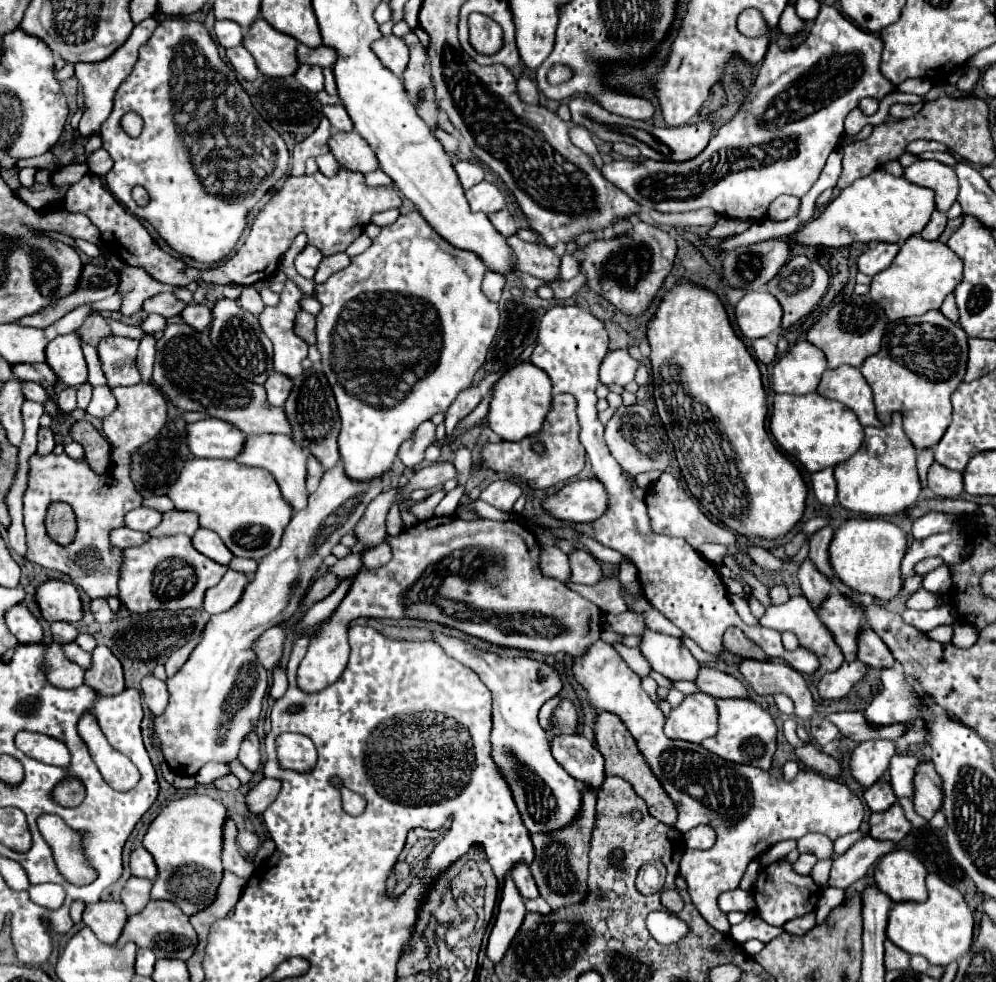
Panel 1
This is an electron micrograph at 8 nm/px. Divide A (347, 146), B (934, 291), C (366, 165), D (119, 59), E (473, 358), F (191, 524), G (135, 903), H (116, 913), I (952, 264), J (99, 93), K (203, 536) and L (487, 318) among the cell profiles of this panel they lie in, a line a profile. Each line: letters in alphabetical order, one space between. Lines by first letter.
A C
B I
D J
E L
F
G
H
K

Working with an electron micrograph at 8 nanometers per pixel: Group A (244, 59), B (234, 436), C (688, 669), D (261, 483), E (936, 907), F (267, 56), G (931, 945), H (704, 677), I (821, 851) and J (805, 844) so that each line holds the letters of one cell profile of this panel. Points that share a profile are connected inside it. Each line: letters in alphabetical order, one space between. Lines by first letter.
A
B
C
D
E G
F
H
I J

